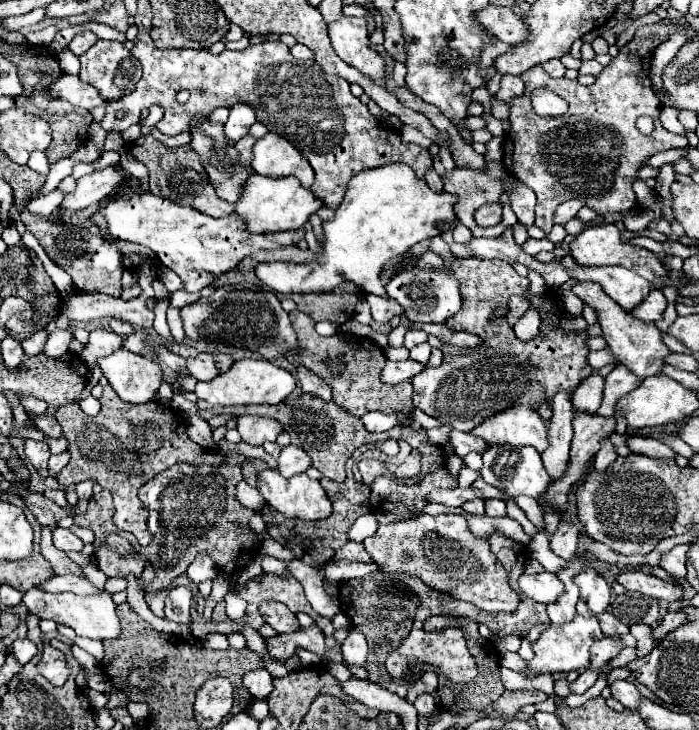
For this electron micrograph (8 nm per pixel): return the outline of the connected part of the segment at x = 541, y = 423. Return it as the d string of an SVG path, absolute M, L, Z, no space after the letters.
M515 406L493 418L485 420L473 430L475 436L489 444L533 446L537 452L545 452L549 446L545 420L529 406Z

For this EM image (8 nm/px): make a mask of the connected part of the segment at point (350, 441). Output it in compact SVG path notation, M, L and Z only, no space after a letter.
M303 394L295 400L287 400L287 402L281 402L277 406L265 406L265 404L259 404L259 406L233 406L233 408L227 408L225 410L229 416L243 416L243 414L259 414L259 416L269 416L269 418L275 418L283 424L283 428L289 432L291 436L291 442L295 446L301 446L309 458L311 458L311 464L329 480L335 480L335 482L343 482L345 480L345 462L351 458L351 454L365 446L365 444L373 444L373 442L384 441L387 439L405 440L407 444L411 444L413 448L417 448L422 454L421 458L421 473L416 481L420 481L424 478L425 474L429 472L435 472L439 468L445 466L443 459L443 448L437 447L433 444L429 444L427 440L427 432L425 430L413 430L413 428L407 428L407 426L396 425L392 429L382 433L371 433L365 430L361 418L355 418L351 416L349 412L345 412L343 408L339 408L335 402L323 402L319 400L317 396L313 394Z

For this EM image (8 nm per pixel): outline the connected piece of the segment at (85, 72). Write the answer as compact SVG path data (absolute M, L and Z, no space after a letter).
M99 40L85 54L81 54L79 60L81 60L79 78L83 82L95 86L99 90L99 94L101 94L103 100L117 100L117 98L121 98L125 94L131 94L135 90L135 84L139 82L141 64L117 40Z

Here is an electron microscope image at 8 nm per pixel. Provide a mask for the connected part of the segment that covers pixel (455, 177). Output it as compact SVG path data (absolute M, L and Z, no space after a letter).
M502 161L490 162L490 168L486 172L479 172L475 170L461 170L461 168L455 168L451 172L447 172L443 176L443 184L445 184L445 192L451 192L453 196L457 196L457 202L455 202L455 216L461 220L461 224L465 224L473 236L479 236L479 238L497 238L505 232L507 226L503 224L497 224L497 226L491 226L491 228L481 228L477 226L473 214L479 206L487 204L489 198L501 198L501 194L504 192L504 186L501 180L507 177L507 172L503 166Z

